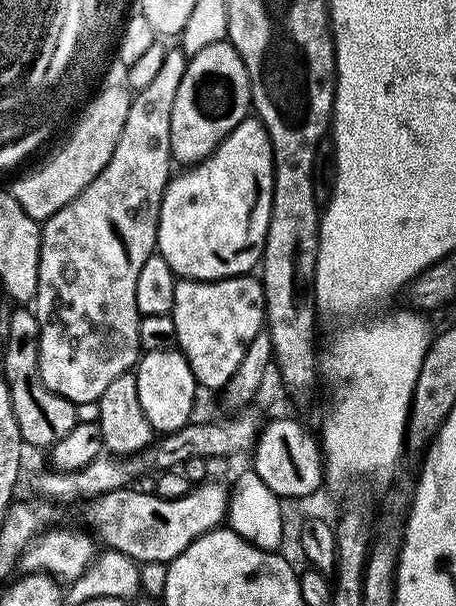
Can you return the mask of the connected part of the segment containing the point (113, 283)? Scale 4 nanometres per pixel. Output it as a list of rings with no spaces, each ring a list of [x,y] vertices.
[[[174,47],[168,49],[166,59],[162,61],[162,68],[158,71],[156,78],[147,87],[139,90],[132,98],[130,115],[126,115],[126,127],[118,139],[118,147],[114,147],[114,155],[110,163],[102,172],[88,184],[83,191],[77,195],[62,211],[50,215],[47,221],[43,222],[40,235],[40,275],[36,288],[36,299],[34,302],[34,312],[40,324],[40,370],[42,371],[42,381],[50,391],[62,395],[73,405],[99,402],[102,391],[118,379],[118,375],[129,372],[142,356],[142,346],[140,343],[140,320],[142,314],[138,311],[138,271],[142,271],[142,263],[150,259],[156,252],[156,236],[158,235],[158,215],[160,214],[160,204],[164,198],[164,188],[168,186],[170,178],[173,176],[174,158],[170,145],[170,121],[174,111],[174,97],[178,95],[178,83],[182,83],[182,75],[186,75],[188,57],[183,48]]]

